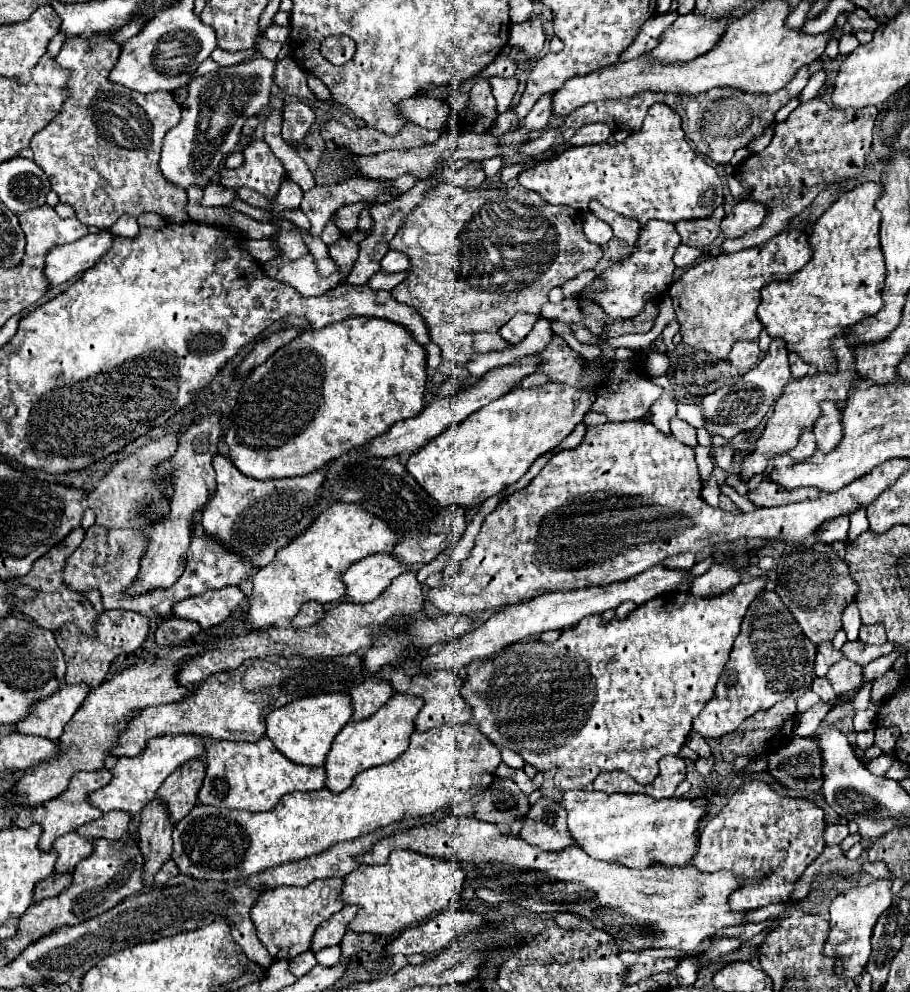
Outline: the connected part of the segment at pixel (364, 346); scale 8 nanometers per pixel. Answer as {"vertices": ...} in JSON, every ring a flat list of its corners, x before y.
{"vertices":[[349,317,345,321,331,323,331,325,323,327,323,329,317,329,317,331,309,329,309,331,301,333,297,339,293,339,291,343,287,343,285,347,277,349,265,361,265,365,255,367,249,373,249,377,245,379,245,383,243,383,243,387,239,391,237,403,235,403,235,407,233,407,231,415,229,415,231,427,229,427,227,435,225,435,225,441,229,445,229,457,237,465,239,471,243,471,245,475,249,475,253,479,281,479,281,477,307,475,311,471,321,469,325,463,329,463,329,459,337,459,337,457,345,455,347,451,355,449,355,447,367,445,375,437,383,435,397,421,417,415,423,409,425,383,427,383,427,351,399,323,393,323,393,321,387,321,387,319,377,319,377,317]]}

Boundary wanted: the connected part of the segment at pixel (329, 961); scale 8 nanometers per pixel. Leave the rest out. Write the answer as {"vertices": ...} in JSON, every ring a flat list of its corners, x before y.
{"vertices":[[329,947,325,951,319,951,315,953,319,965,327,965,327,967,333,967,339,963,339,955,341,955,341,949,339,947]]}

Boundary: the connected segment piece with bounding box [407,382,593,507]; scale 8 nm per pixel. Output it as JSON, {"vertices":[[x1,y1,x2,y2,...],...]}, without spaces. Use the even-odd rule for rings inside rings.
{"vertices":[[558,382,531,389,515,387,431,439,409,457,407,471,443,507,481,505,521,479,539,455,555,449,581,423,591,403,593,393,577,391]]}

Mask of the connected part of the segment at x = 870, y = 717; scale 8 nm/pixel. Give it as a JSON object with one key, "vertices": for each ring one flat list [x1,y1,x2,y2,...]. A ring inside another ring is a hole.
{"vertices":[[865,709,861,713,855,713,853,717,853,727,855,731,867,731,867,729,873,729,875,727,875,711,873,709]]}

